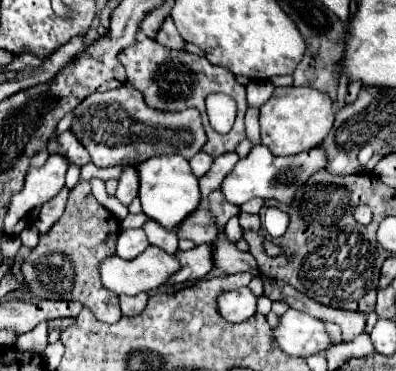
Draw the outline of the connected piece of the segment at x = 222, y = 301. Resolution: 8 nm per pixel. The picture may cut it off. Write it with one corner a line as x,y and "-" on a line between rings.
248,287
240,291
228,291
218,299
220,315
230,323
244,323
252,315
256,315
256,297

